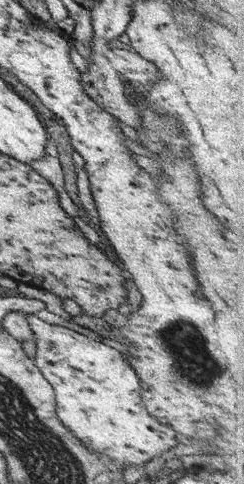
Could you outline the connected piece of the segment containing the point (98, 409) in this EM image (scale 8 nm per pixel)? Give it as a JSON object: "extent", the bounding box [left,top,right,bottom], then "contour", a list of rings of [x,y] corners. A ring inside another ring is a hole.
{"extent":[25,313,175,468],"contour":[[[34,313],[25,319],[35,342],[34,366],[54,388],[58,420],[86,448],[114,458],[114,464],[130,468],[157,458],[174,445],[175,432],[149,415],[140,402],[137,374],[117,350],[74,330],[48,324]]]}

